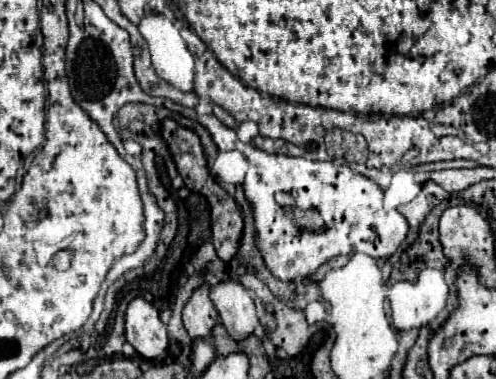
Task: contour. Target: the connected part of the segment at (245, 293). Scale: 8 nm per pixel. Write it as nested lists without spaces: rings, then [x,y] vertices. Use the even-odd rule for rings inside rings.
[[[223,281],[211,287],[211,301],[231,339],[241,341],[259,327],[253,295],[239,281]]]

